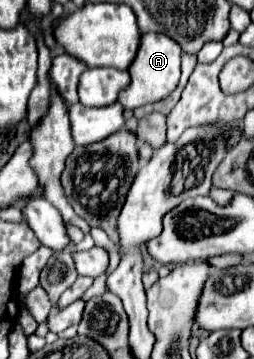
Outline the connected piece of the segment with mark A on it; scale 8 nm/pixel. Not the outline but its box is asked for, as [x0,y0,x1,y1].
[119,32,181,110]

